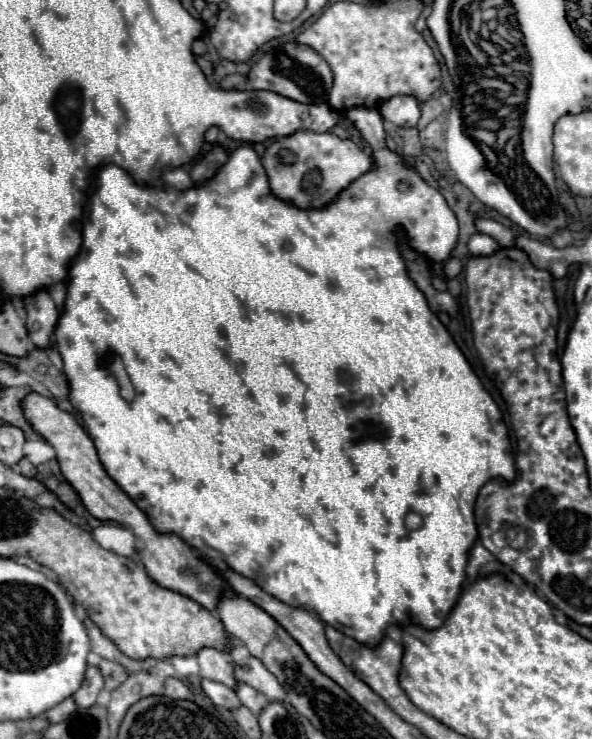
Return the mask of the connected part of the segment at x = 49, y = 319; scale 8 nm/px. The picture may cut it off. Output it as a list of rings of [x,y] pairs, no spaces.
[[[46,290],[22,300],[28,314],[28,334],[34,346],[52,346],[54,326],[58,326],[58,310]]]

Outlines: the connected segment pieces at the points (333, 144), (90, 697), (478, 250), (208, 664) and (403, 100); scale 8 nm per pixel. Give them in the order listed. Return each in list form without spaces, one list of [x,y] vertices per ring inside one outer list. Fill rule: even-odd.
[[[300,130],[270,144],[262,164],[270,180],[270,190],[276,198],[298,206],[300,210],[312,210],[328,206],[342,190],[348,188],[350,182],[370,172],[374,168],[374,156],[366,154],[350,138],[338,138],[332,132],[316,134]]]
[[[88,666],[88,672],[86,672],[86,678],[80,686],[80,690],[74,694],[76,698],[76,704],[80,708],[90,708],[96,704],[96,696],[98,692],[104,688],[104,676],[100,672],[98,666]]]
[[[474,234],[468,242],[468,250],[474,254],[474,256],[486,256],[486,254],[494,254],[494,250],[498,250],[500,244],[492,238],[492,236],[486,236],[486,234]]]
[[[202,648],[196,652],[200,664],[200,676],[222,682],[226,686],[236,684],[236,676],[232,670],[232,656],[230,652],[222,652],[216,648]]]
[[[400,94],[400,96],[386,100],[380,106],[380,112],[386,120],[398,126],[416,126],[422,116],[420,104],[422,102],[418,102],[418,98],[410,98],[410,94]]]

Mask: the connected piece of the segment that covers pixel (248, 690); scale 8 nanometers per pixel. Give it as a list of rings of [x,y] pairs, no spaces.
[[[244,682],[236,684],[236,686],[234,686],[234,690],[236,690],[236,694],[238,694],[240,702],[242,702],[244,706],[248,706],[254,714],[258,714],[258,712],[268,704],[268,698],[266,698],[264,694],[260,694],[258,690],[254,690],[252,686],[246,686]]]

